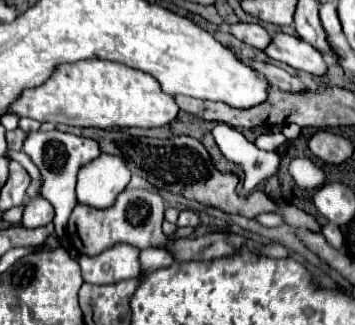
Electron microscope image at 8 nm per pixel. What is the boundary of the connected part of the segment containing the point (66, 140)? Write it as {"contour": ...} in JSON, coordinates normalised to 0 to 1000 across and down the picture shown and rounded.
{"contour":[[[144,400],[144,406],[87,406],[76,412],[76,431],[65,443],[65,468],[93,492],[93,505],[110,517],[115,529],[115,578],[110,597],[138,615],[155,640],[155,714],[172,732],[183,720],[183,695],[189,695],[189,671],[206,652],[211,628],[217,628],[217,603],[211,603],[211,566],[217,566],[217,529],[234,505],[268,492],[285,462],[279,443],[256,425],[234,425],[234,418],[211,418],[211,412],[183,412],[166,400]]]}

